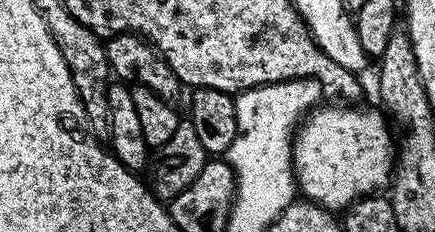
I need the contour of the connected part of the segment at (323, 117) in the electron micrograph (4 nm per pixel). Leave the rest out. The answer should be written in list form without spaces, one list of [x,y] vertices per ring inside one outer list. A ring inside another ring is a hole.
[[[336,103],[325,107],[314,108],[296,130],[293,172],[302,198],[328,211],[344,211],[354,201],[390,184],[395,168],[395,137],[389,134],[390,122],[380,108],[361,110]]]

